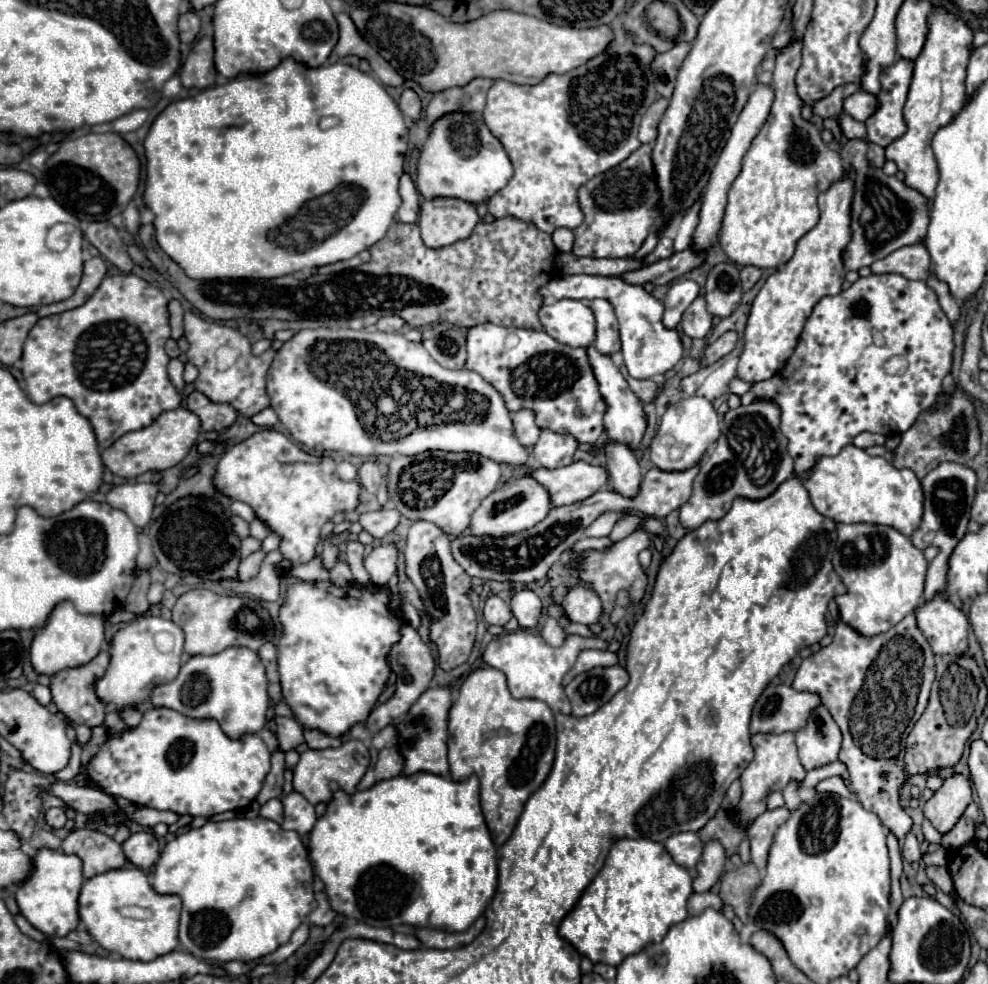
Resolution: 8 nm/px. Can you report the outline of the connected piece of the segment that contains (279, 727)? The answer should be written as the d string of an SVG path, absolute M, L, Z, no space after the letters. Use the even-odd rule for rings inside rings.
M276 717L276 737L284 753L296 749L304 741L302 727L292 717Z

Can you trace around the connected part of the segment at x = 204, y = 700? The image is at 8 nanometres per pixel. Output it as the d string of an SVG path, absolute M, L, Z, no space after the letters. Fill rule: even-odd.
M228 647L216 655L190 657L172 683L158 685L152 691L150 701L156 707L172 707L188 717L216 719L220 727L224 727L224 733L236 739L244 733L260 733L264 729L268 681L256 651L248 647Z

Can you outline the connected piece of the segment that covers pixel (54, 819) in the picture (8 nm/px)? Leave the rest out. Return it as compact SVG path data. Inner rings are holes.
M48 809L48 811L44 813L44 819L46 819L46 823L48 823L52 829L60 829L60 827L64 827L64 823L66 823L64 809Z

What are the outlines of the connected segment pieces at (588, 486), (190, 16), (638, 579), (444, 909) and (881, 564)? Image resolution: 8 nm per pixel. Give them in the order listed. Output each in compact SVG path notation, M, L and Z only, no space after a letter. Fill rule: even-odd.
M574 461L568 467L558 469L532 469L530 477L548 491L554 507L582 501L608 483L606 471L602 467L588 465L586 461Z
M188 11L188 13L180 15L178 31L180 31L180 41L182 43L190 45L194 41L194 37L196 37L198 29L200 29L200 19L198 19L198 15L194 11Z
M634 531L632 535L628 535L626 539L614 543L608 551L586 551L586 559L582 563L584 571L582 571L582 579L590 581L594 591L598 593L598 597L602 599L604 605L604 613L610 613L614 607L614 599L616 593L620 589L626 589L630 593L632 601L640 601L644 597L644 589L646 589L646 575L640 569L638 563L638 553L650 547L650 539L646 531Z
M414 773L414 775L398 775L392 779L378 781L366 791L346 793L340 787L332 785L332 801L326 807L326 813L316 821L314 831L310 833L310 845L308 845L308 861L316 873L318 879L324 883L324 891L328 895L328 901L336 913L342 913L344 917L352 917L360 923L366 923L370 927L398 927L398 925L412 925L412 927L432 927L442 931L466 931L486 909L490 899L496 891L496 877L498 877L498 863L496 863L496 847L490 839L488 827L484 823L484 815L480 809L480 783L478 777L472 775L464 781L452 781L444 779L434 773Z
M838 523L838 541L832 557L834 571L842 579L846 593L836 595L840 617L862 635L878 635L894 627L916 609L924 593L924 577L928 561L914 547L912 539L888 525L874 523Z

